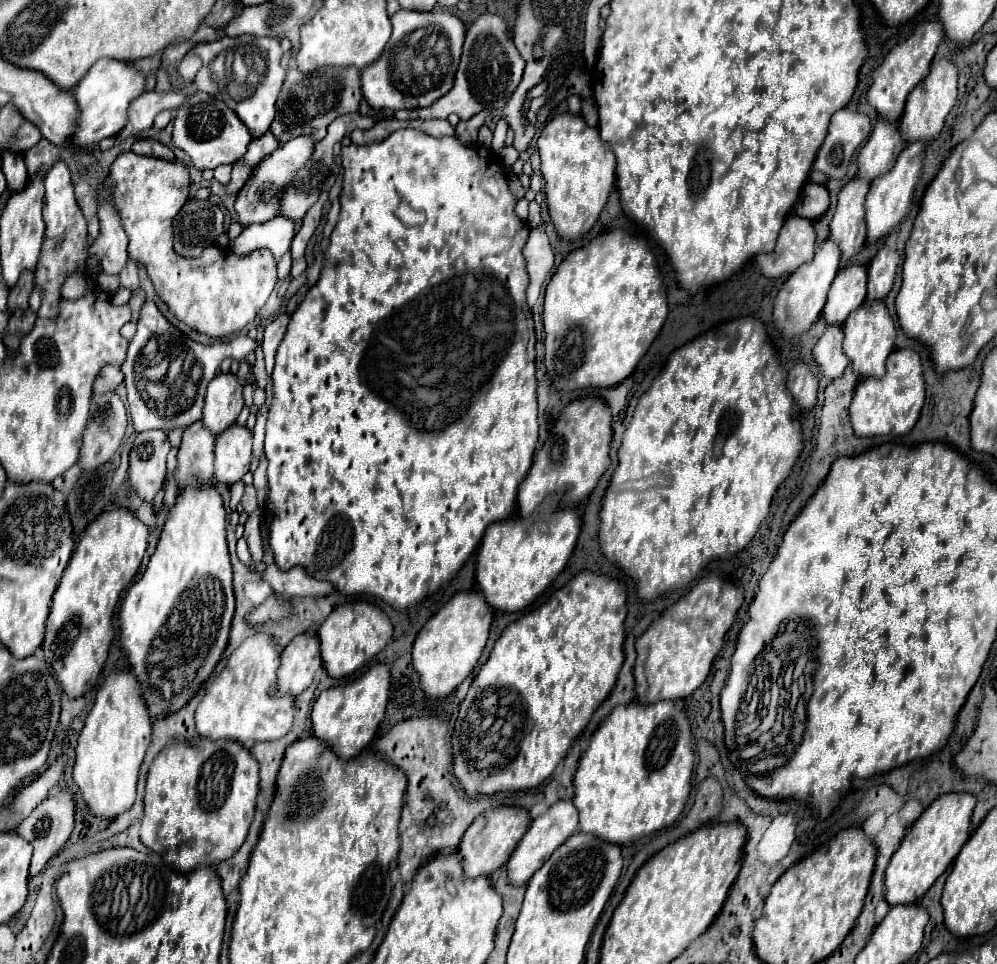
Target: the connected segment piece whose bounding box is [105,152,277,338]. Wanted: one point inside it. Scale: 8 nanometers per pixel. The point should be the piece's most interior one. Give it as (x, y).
(219, 293)

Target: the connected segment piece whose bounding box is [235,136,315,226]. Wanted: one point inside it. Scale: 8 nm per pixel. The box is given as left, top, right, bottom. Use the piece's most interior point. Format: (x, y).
(257, 202)

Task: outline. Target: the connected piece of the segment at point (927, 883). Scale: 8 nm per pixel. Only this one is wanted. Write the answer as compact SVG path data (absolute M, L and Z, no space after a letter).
M953 792L939 796L919 820L909 828L901 846L893 854L885 872L885 900L891 906L915 904L933 886L933 882L947 870L957 858L963 844L969 838L971 812L975 808L975 796L969 792Z

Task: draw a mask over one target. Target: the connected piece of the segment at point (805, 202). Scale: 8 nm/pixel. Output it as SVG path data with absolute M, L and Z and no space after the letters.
M807 182L803 188L803 196L795 206L795 212L803 218L811 218L817 220L819 216L825 214L825 210L829 208L829 192L823 184L815 184L815 182Z

